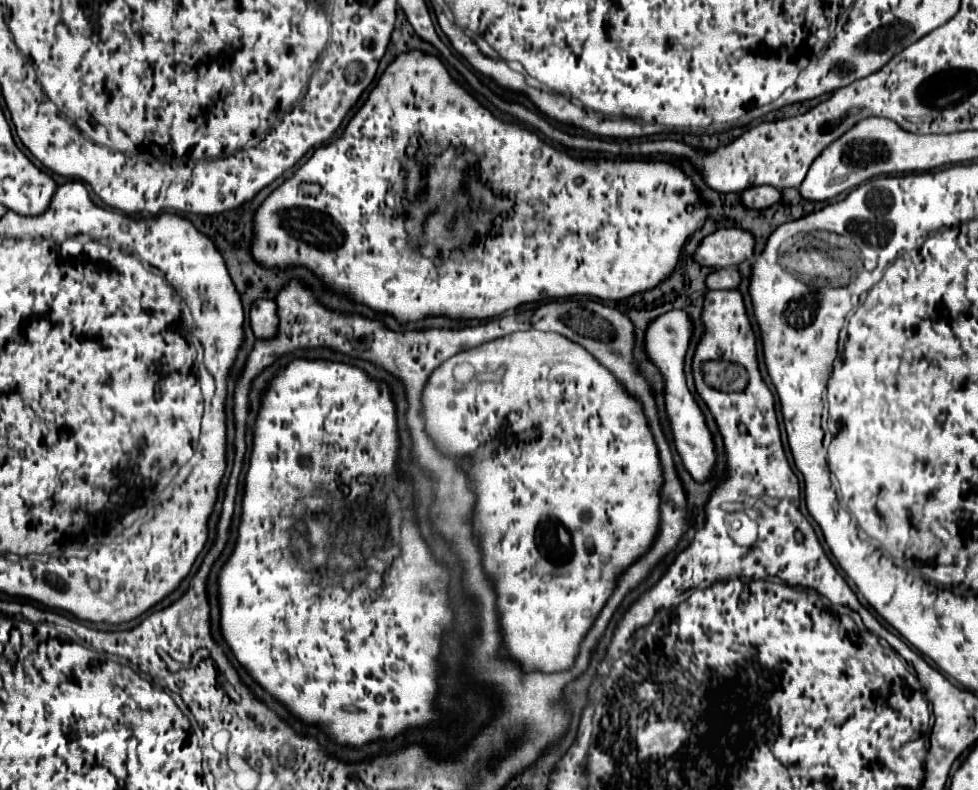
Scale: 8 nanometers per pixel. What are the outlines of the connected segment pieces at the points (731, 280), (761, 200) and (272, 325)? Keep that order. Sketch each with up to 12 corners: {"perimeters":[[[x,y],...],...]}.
{"perimeters":[[[735,266],[707,276],[707,290],[735,288],[741,276]],[[755,186],[739,194],[745,208],[767,208],[779,202],[773,186]],[[255,300],[249,310],[257,338],[271,338],[277,330],[273,300]]]}

